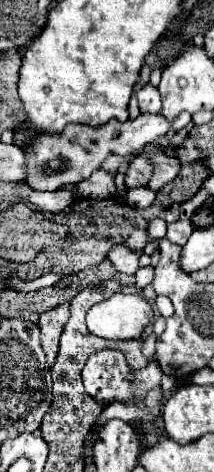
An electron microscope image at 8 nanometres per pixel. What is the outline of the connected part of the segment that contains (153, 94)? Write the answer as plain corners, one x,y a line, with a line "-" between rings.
146,83
136,95
138,95
138,105
140,105
142,113
158,113
160,111
162,99
160,99
158,87

